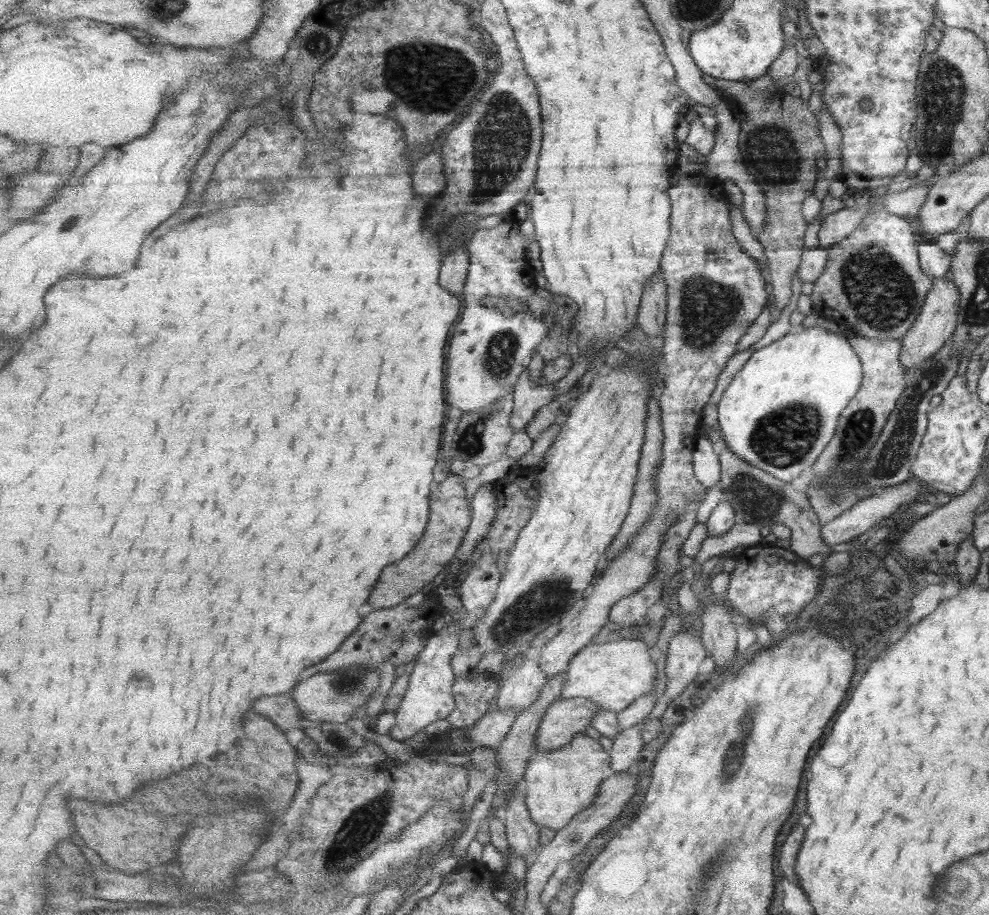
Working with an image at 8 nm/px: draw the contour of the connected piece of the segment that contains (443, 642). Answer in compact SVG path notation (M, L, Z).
M453 620L449 627L428 638L426 648L414 662L402 704L394 713L396 725L389 733L392 739L403 742L407 738L413 738L417 732L424 732L429 724L449 718L456 709L453 690L456 674L452 660L458 651L463 631L463 627L455 624Z

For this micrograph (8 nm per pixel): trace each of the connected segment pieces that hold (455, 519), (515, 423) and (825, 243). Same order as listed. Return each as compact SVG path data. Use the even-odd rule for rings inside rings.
M450 474L436 485L436 489L431 493L431 518L427 532L406 558L383 570L379 586L375 586L369 604L377 609L394 607L413 594L429 589L433 578L437 578L441 570L450 565L458 554L459 547L463 544L472 523L471 507L471 503L467 502L464 478L460 475Z
M528 369L523 372L522 377L515 386L513 414L511 415L511 426L516 432L525 431L530 420L537 411L547 403L555 400L556 382L547 382L535 385L529 380Z
M860 199L856 209L846 207L825 216L821 220L816 235L818 238L817 247L826 249L846 237L865 218L865 214L870 208L868 201L866 203L863 199Z

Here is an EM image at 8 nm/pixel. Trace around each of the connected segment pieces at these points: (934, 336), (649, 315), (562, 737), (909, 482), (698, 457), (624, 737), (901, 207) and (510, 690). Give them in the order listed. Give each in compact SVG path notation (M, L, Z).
M932 278L931 288L925 295L921 310L907 329L907 332L900 338L899 364L910 372L925 359L933 356L946 340L950 340L956 325L959 293L956 286L941 278Z
M662 266L647 282L646 292L642 298L642 305L636 320L651 339L662 339L666 326L666 312L668 309L667 285Z
M587 698L562 699L553 703L541 721L537 736L537 749L547 751L567 746L578 734L592 726L595 715L602 708Z
M910 476L907 480L895 486L885 487L877 492L873 492L871 495L860 498L853 506L842 512L838 517L835 517L833 521L821 525L822 541L828 547L832 544L849 542L851 538L857 537L873 525L878 524L881 519L889 518L888 516L891 516L895 512L895 509L900 504L903 504L903 502L911 504L919 492L921 492L921 487L924 486L917 478Z
M706 433L698 437L694 452L694 469L699 482L706 488L713 488L722 479L720 456L713 450L713 442Z
M642 723L620 732L613 742L610 752L613 773L620 773L634 769L636 762L641 758L641 748L644 740Z
M929 180L917 181L906 190L901 192L881 195L881 206L889 214L895 214L899 217L913 220L925 200L928 188L933 184Z
M534 653L524 658L522 665L503 682L496 703L500 710L514 708L520 714L539 699L549 676L537 657Z

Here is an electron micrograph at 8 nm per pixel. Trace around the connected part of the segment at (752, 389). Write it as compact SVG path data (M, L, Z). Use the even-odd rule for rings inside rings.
M799 325L777 341L756 350L731 382L718 406L719 424L730 449L783 482L791 482L803 468L811 466L833 436L837 416L853 398L862 381L862 366L849 346L844 336L829 333L821 327L802 328Z

